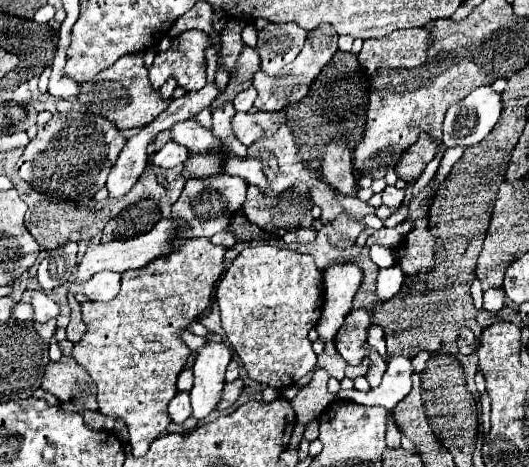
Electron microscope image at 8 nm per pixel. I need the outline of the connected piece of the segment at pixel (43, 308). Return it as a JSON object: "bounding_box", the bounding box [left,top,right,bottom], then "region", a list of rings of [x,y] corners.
{"bounding_box":[30,289,58,323],"region":[[[42,289],[32,291],[30,305],[34,309],[34,321],[38,323],[46,323],[58,315],[58,305]]]}

